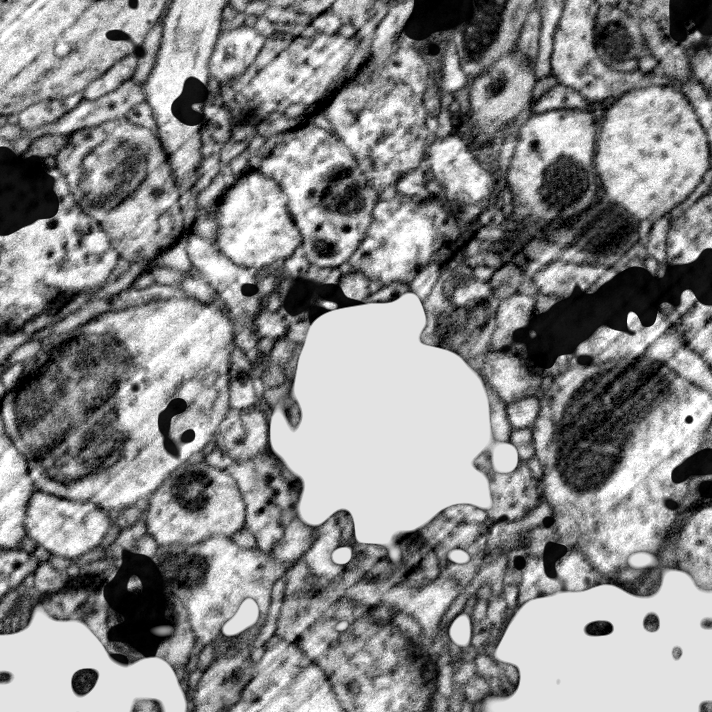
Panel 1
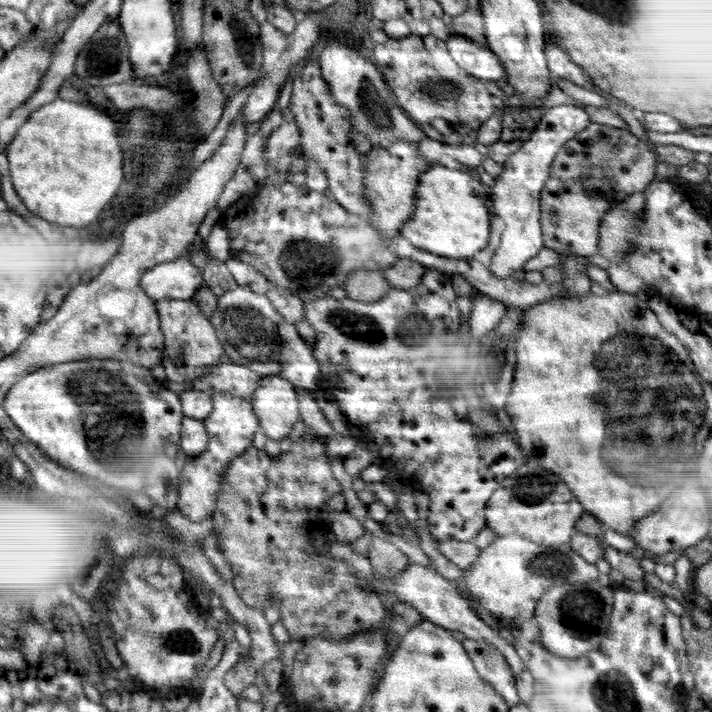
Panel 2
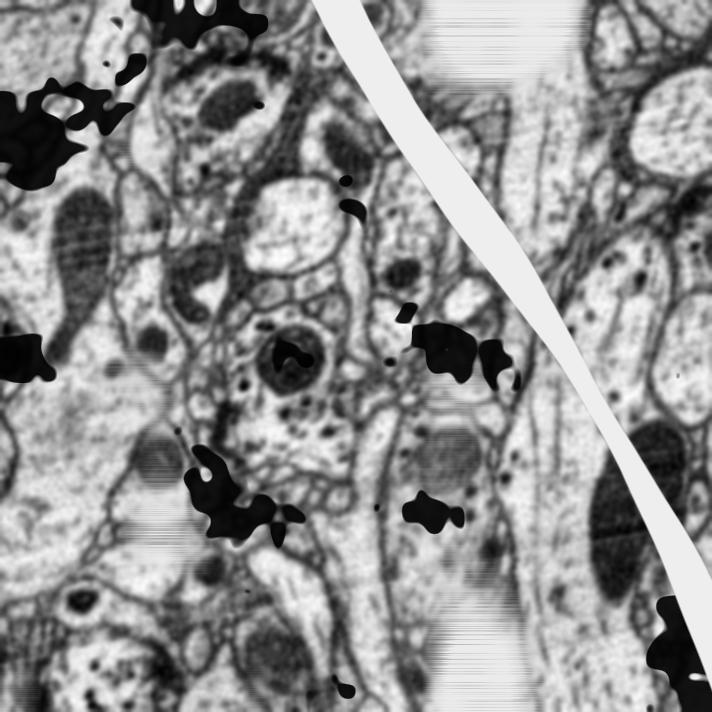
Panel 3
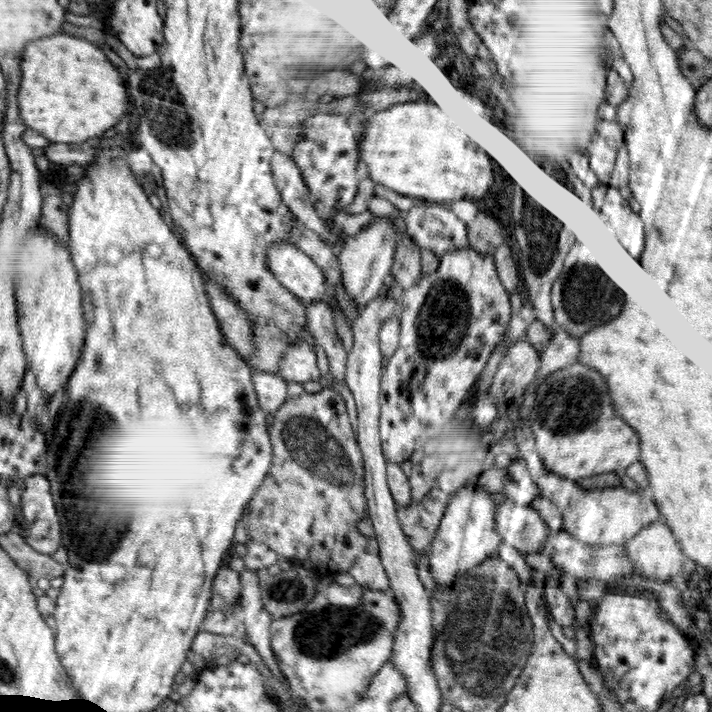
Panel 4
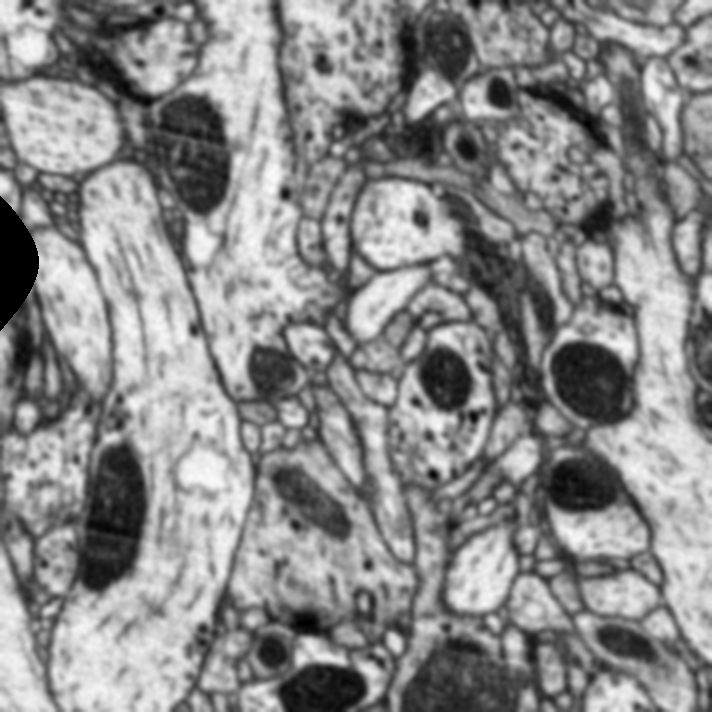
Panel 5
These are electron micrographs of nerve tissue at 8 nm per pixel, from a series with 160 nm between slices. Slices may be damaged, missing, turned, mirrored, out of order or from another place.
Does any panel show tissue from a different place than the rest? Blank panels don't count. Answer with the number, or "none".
none

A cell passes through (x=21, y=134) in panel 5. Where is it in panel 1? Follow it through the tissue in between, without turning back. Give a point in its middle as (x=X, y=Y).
(x=653, y=152)

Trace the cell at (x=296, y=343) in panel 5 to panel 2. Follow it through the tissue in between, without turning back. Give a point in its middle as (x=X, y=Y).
(x=179, y=279)

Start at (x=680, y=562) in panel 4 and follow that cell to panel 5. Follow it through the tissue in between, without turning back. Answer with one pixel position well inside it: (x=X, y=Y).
(x=658, y=625)

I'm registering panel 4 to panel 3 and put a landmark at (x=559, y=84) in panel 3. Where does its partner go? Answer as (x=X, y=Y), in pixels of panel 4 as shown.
(x=195, y=70)

